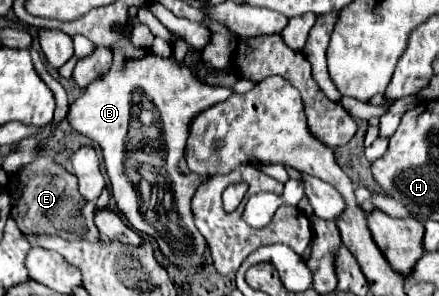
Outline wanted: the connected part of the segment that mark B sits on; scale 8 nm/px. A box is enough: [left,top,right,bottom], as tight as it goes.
[68,20,232,274]

